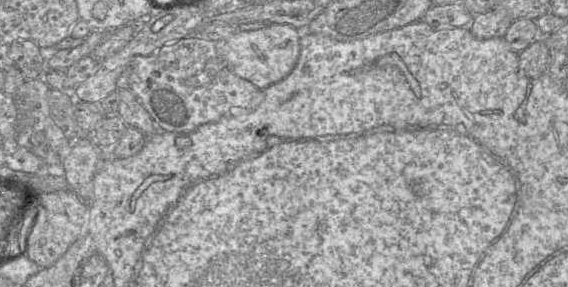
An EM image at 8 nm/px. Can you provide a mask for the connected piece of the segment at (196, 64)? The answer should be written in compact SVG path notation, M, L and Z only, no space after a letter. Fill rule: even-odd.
M193 33L177 42L167 43L149 56L136 56L132 60L129 89L148 111L160 131L191 132L203 124L253 109L262 101L263 91L234 74L218 55L215 43Z

